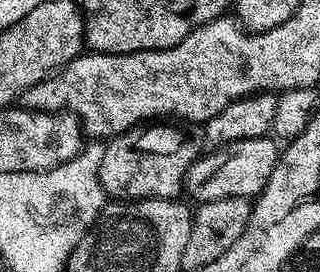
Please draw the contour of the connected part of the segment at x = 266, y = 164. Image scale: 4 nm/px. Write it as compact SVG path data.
M272 136L252 137L232 141L230 145L214 148L206 157L198 156L185 171L184 192L194 197L194 202L214 201L220 197L256 198L263 191L275 163L281 158L281 149Z

